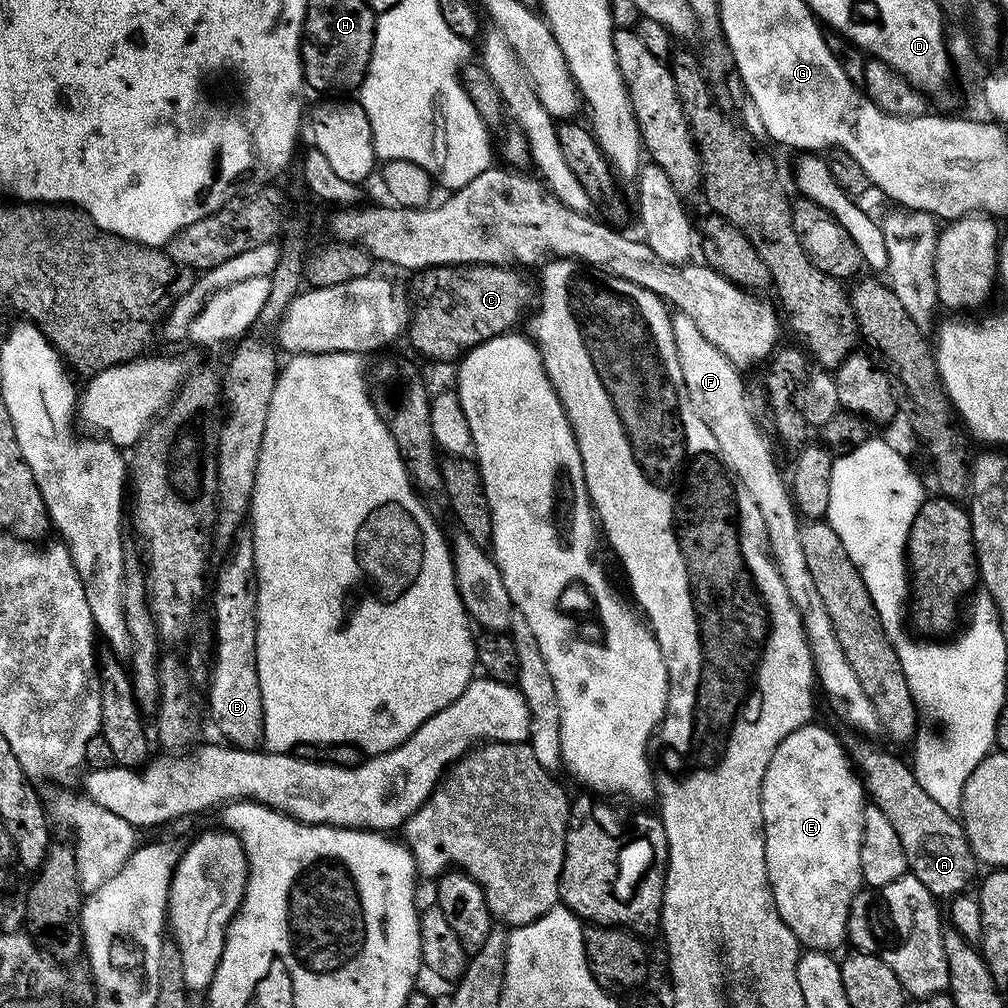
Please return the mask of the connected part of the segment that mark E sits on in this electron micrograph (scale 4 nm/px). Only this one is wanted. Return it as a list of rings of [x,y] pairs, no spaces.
[[[813,722],[804,728],[799,728],[780,743],[778,750],[774,750],[774,758],[770,758],[770,766],[766,766],[766,778],[762,782],[762,818],[764,819],[764,845],[766,846],[766,870],[768,881],[772,887],[772,897],[776,903],[778,914],[782,922],[786,922],[789,930],[796,935],[801,945],[809,949],[831,953],[834,949],[845,943],[848,935],[848,911],[852,899],[861,891],[860,878],[860,851],[862,850],[862,830],[864,829],[864,810],[866,807],[866,793],[861,777],[858,775],[849,753],[840,745],[840,740],[832,732],[819,728],[819,723]]]

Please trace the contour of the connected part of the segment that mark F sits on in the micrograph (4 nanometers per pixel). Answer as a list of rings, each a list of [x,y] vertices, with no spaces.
[[[675,313],[672,317],[675,348],[678,350],[679,365],[690,404],[698,418],[702,419],[714,435],[724,464],[739,478],[754,502],[758,505],[766,526],[769,552],[772,553],[776,566],[782,574],[787,593],[794,602],[803,619],[804,632],[811,646],[812,660],[815,662],[817,683],[822,692],[826,692],[842,714],[847,724],[862,731],[866,736],[881,733],[880,719],[874,710],[870,698],[859,685],[853,667],[846,661],[845,652],[834,634],[833,623],[815,589],[814,578],[806,568],[806,557],[803,555],[800,538],[800,518],[794,505],[787,481],[780,474],[769,442],[758,428],[748,406],[744,384],[739,369],[706,340],[688,316]]]

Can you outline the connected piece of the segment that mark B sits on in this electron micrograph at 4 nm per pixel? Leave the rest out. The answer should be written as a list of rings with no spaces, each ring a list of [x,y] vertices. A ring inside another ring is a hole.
[[[251,535],[235,537],[236,545],[228,556],[228,561],[216,576],[216,593],[212,596],[212,620],[216,623],[216,644],[214,640],[214,663],[210,668],[207,685],[206,708],[212,711],[212,720],[229,745],[237,748],[255,749],[264,739],[264,711],[262,710],[262,690],[258,684],[256,669],[256,559]]]

